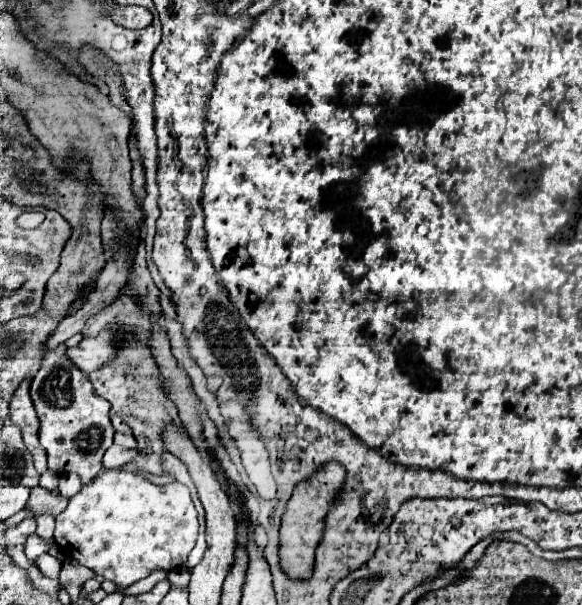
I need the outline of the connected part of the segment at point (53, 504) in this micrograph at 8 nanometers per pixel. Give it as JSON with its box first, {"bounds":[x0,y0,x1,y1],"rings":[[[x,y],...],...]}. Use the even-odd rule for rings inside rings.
{"bounds":[27,487,61,515],"rings":[[[35,487],[31,491],[27,509],[31,509],[33,515],[45,515],[45,513],[57,513],[61,507],[61,499],[49,491],[41,491],[41,487]]]}

